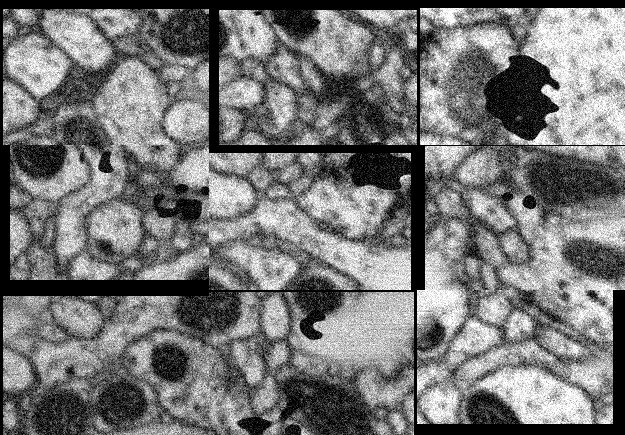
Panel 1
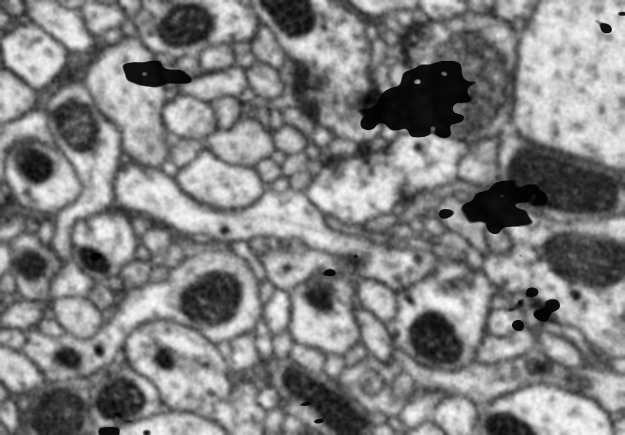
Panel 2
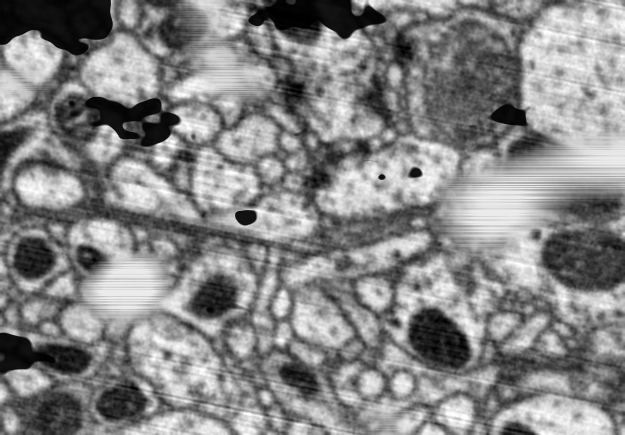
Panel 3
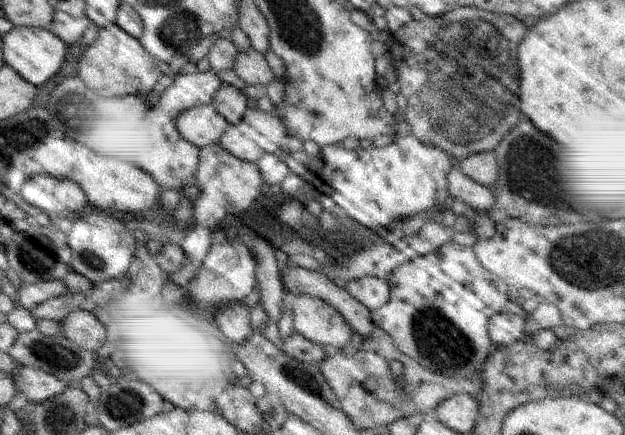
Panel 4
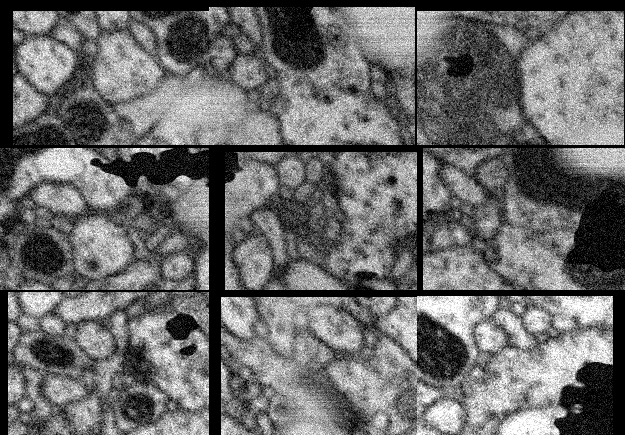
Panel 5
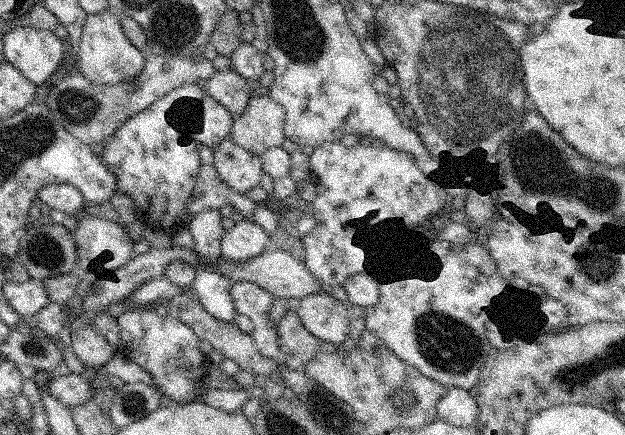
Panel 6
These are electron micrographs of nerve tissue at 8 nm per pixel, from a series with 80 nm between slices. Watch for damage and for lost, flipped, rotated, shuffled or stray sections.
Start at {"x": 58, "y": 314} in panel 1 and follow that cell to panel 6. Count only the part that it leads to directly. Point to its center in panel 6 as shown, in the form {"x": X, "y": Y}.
{"x": 92, "y": 348}

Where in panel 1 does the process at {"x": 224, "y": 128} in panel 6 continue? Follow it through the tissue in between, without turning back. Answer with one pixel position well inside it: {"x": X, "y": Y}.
{"x": 189, "y": 122}

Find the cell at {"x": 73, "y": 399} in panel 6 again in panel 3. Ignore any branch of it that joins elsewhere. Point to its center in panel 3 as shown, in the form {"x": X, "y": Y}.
{"x": 27, "y": 381}

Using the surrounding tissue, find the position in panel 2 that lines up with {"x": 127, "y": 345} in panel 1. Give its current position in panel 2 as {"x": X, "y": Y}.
{"x": 125, "y": 339}

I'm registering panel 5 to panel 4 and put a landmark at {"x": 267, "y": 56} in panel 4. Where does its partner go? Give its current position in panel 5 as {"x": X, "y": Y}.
{"x": 265, "y": 63}

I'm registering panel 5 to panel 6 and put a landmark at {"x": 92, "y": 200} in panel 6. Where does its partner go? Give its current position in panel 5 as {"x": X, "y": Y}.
{"x": 92, "y": 202}

